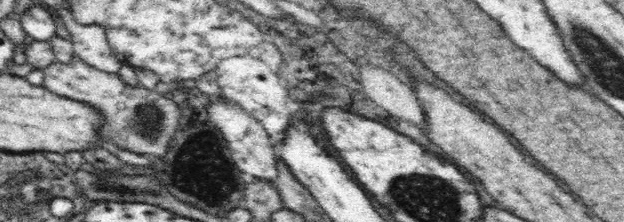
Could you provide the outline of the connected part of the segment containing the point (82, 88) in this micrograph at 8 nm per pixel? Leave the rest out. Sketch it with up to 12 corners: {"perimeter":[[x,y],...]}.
{"perimeter":[[79,55],[43,69],[43,87],[107,117],[103,135],[163,155],[181,113]]}

